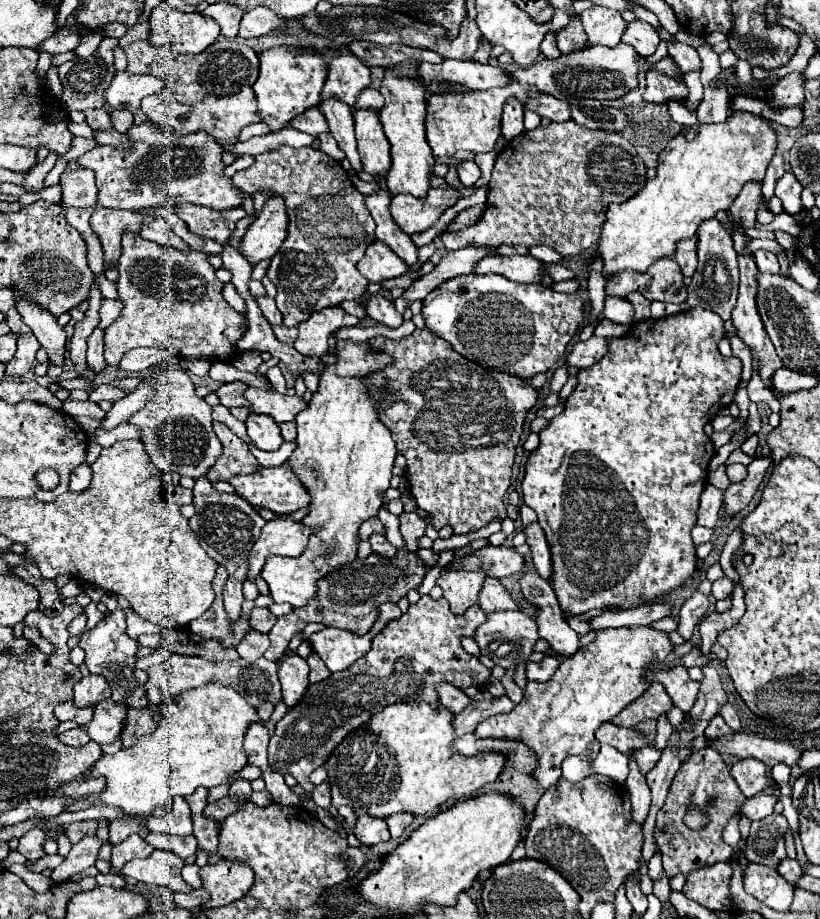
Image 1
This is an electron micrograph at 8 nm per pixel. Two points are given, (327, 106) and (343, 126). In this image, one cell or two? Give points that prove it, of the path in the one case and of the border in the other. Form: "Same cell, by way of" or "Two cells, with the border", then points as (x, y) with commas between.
Same cell, by way of (337, 127)

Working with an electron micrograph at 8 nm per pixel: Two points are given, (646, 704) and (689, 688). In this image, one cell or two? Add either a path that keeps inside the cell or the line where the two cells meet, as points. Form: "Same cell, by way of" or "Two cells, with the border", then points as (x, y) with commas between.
Two cells, with the border (651, 682), (658, 681), (665, 687), (674, 706)

